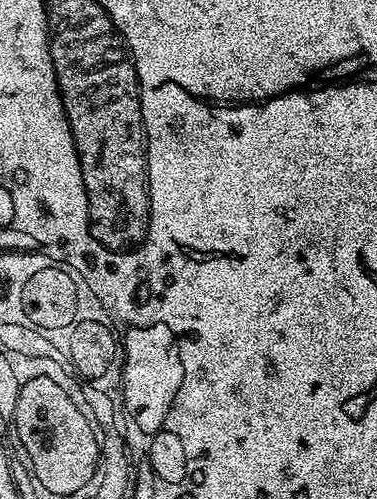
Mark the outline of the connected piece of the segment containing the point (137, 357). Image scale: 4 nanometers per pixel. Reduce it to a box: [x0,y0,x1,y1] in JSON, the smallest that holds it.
[119,324,183,438]

